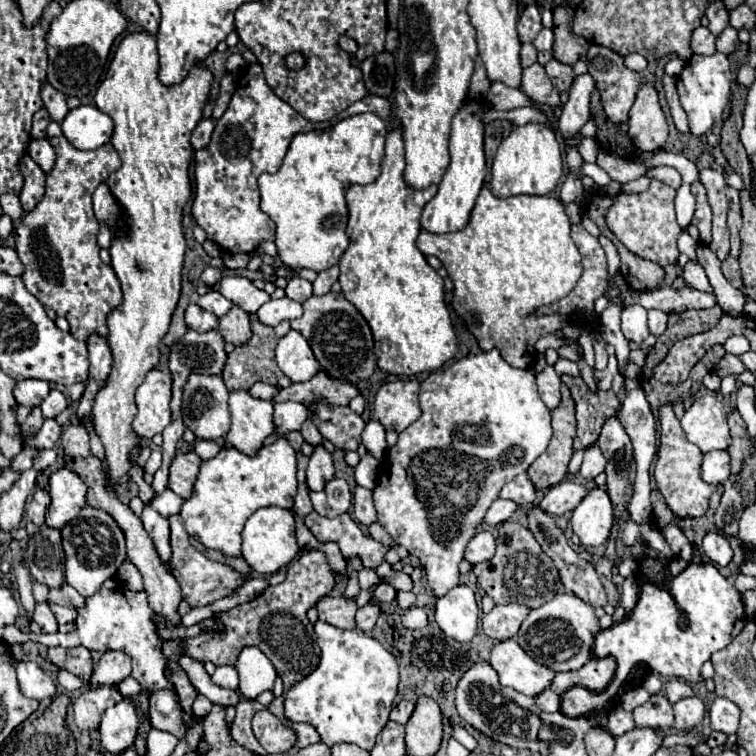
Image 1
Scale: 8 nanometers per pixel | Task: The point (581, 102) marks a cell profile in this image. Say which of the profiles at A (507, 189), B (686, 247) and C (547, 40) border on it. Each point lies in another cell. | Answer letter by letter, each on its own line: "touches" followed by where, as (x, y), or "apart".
A: touches (558, 135)
B: apart
C: apart

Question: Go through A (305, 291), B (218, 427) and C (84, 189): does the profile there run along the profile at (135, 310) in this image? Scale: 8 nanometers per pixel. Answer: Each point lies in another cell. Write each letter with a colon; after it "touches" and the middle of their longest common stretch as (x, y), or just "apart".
A: apart
B: apart
C: touches (116, 306)

